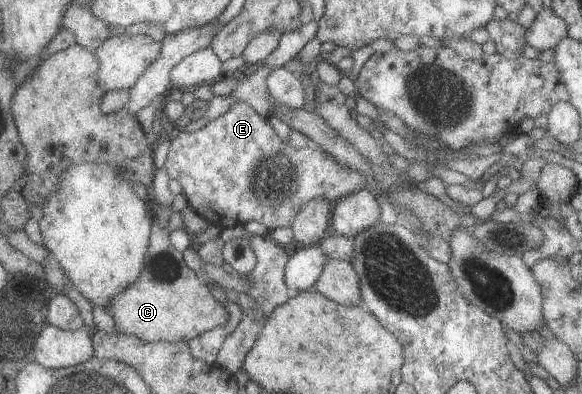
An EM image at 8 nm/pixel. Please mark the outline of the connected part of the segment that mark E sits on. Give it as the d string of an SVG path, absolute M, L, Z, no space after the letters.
M235 100L225 115L212 120L206 127L194 132L183 130L172 142L167 164L171 177L182 184L190 204L210 223L222 229L245 225L252 220L265 224L270 231L290 227L307 202L323 199L334 208L341 198L368 188L363 172L339 165L320 146L311 145L302 150L294 150L294 146L290 148L276 134L267 118L260 115L252 104L241 100Z

